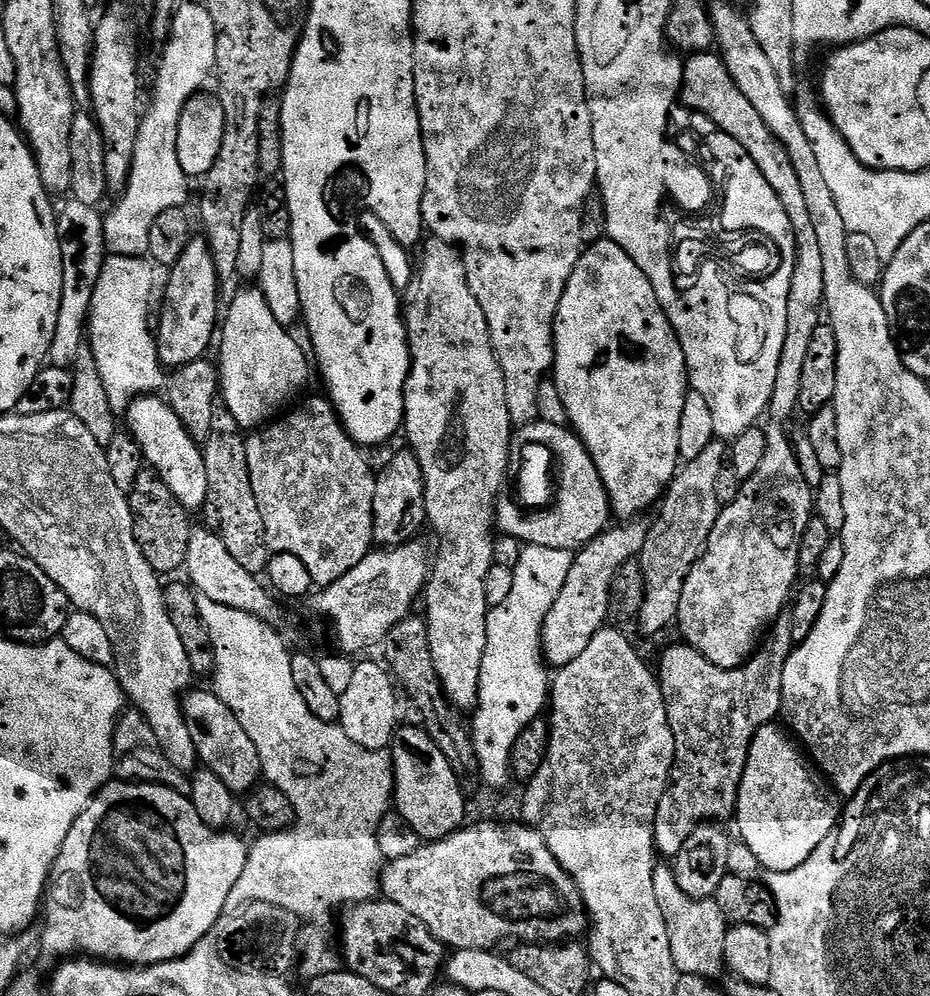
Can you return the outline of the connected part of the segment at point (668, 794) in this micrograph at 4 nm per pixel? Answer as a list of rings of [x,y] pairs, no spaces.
[[[687,642],[679,643],[665,650],[658,667],[676,747],[672,779],[658,806],[655,822],[656,850],[661,857],[668,856],[664,858],[675,858],[682,850],[682,842],[700,824],[735,813],[736,795],[754,734],[781,715],[782,702],[782,680],[776,680],[776,688],[764,688],[764,684],[748,680],[748,672],[756,668],[754,658],[745,660],[739,668],[719,668]]]

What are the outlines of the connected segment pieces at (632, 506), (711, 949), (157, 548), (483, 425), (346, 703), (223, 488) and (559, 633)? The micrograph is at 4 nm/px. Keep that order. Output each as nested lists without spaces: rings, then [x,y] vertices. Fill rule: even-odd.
[[[601,238],[597,244],[592,244],[580,253],[580,261],[574,266],[570,278],[566,282],[566,290],[562,294],[562,302],[558,302],[556,321],[552,327],[552,345],[556,347],[556,363],[554,365],[554,381],[556,392],[559,394],[565,409],[568,412],[567,423],[571,425],[577,436],[584,442],[592,456],[594,466],[598,466],[598,472],[602,482],[608,491],[608,497],[612,499],[612,511],[620,518],[636,518],[644,512],[652,503],[659,501],[665,495],[669,484],[672,483],[681,463],[678,450],[678,426],[682,422],[682,406],[686,402],[690,391],[688,382],[688,367],[686,358],[682,354],[682,346],[676,337],[676,331],[670,326],[658,298],[654,294],[654,286],[650,286],[650,278],[638,270],[638,262],[622,250],[616,241]]]
[[[657,863],[654,870],[654,895],[658,898],[658,907],[662,909],[662,918],[666,918],[666,930],[670,930],[670,954],[674,954],[677,973],[715,977],[726,955],[726,921],[722,910],[715,898],[699,900],[686,894],[686,890],[678,886],[675,871],[664,864],[667,863]]]
[[[141,470],[134,478],[134,486],[127,493],[128,505],[132,511],[134,522],[134,534],[138,546],[142,548],[142,554],[146,556],[147,562],[154,571],[159,574],[172,572],[185,567],[187,558],[187,544],[191,536],[192,528],[188,520],[189,513],[184,511],[180,500],[166,486],[166,482],[155,470]]]
[[[429,235],[423,241],[420,252],[420,269],[412,280],[412,285],[402,292],[402,315],[404,317],[404,329],[408,331],[408,355],[410,363],[408,366],[408,377],[404,383],[404,423],[402,425],[403,435],[408,435],[407,447],[418,458],[418,466],[422,468],[424,479],[424,497],[426,498],[426,521],[427,527],[436,531],[440,539],[440,553],[435,553],[430,564],[428,582],[422,593],[422,604],[428,607],[426,619],[428,621],[428,633],[430,634],[430,650],[434,654],[434,668],[438,670],[438,678],[442,682],[444,692],[449,700],[461,710],[471,709],[476,703],[476,696],[479,694],[478,678],[482,670],[482,654],[486,650],[486,622],[490,605],[488,602],[488,591],[486,582],[492,569],[496,556],[496,540],[492,537],[492,528],[497,527],[496,515],[498,506],[496,499],[501,499],[502,493],[508,484],[508,474],[512,463],[512,442],[514,439],[514,425],[510,418],[510,406],[506,406],[506,378],[502,374],[500,360],[496,357],[496,351],[490,338],[490,330],[486,322],[486,314],[482,314],[482,306],[478,306],[478,298],[474,298],[474,290],[468,285],[468,275],[461,249],[455,244],[446,242],[442,238]]]
[[[368,660],[357,663],[354,670],[354,678],[346,694],[340,697],[340,715],[338,723],[340,727],[358,742],[358,746],[373,750],[384,750],[391,745],[397,731],[400,720],[400,700],[396,697],[398,684],[391,671],[383,663],[375,664]],[[397,723],[397,724],[396,724]]]
[[[223,398],[214,402],[214,414],[210,417],[210,434],[203,441],[204,465],[208,479],[208,497],[202,509],[207,527],[226,544],[227,550],[235,561],[255,574],[260,574],[268,567],[270,549],[264,540],[262,510],[258,510],[258,498],[254,498],[254,486],[250,482],[250,470],[244,457],[245,433],[238,426],[230,406]]]
[[[636,518],[621,523],[624,524],[621,528],[609,527],[573,555],[570,574],[566,574],[566,586],[562,586],[554,606],[550,606],[550,614],[546,614],[544,623],[544,659],[553,669],[559,670],[574,662],[574,658],[590,646],[590,638],[609,623],[608,607],[616,575],[622,566],[639,557],[648,540],[650,528],[642,521]]]

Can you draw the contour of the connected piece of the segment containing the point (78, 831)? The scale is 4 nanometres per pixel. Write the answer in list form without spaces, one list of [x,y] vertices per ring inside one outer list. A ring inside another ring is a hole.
[[[128,778],[113,779],[92,797],[92,801],[84,807],[82,814],[74,822],[70,834],[66,834],[66,842],[62,842],[60,853],[56,856],[56,863],[48,872],[42,897],[44,928],[40,938],[40,954],[44,961],[58,962],[73,956],[85,956],[102,962],[128,966],[159,964],[162,960],[174,960],[178,956],[191,952],[212,929],[216,915],[222,910],[230,890],[234,890],[234,882],[242,878],[242,870],[248,865],[249,841],[244,841],[242,837],[235,836],[232,832],[217,830],[213,825],[205,822],[202,814],[198,814],[198,810],[185,793],[183,796],[176,788],[167,788],[164,784],[156,783],[160,782],[133,782]]]

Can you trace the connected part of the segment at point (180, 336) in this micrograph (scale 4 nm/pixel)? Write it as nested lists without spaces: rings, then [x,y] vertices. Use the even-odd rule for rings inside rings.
[[[202,238],[202,248],[187,245],[185,252],[181,254],[181,257],[178,258],[176,264],[170,268],[167,274],[169,274],[168,289],[164,292],[164,309],[160,312],[160,329],[157,327],[154,335],[156,338],[156,353],[161,365],[165,369],[175,370],[195,360],[205,359],[207,352],[204,351],[211,344],[213,347],[214,337],[218,332],[218,312],[216,316],[216,285],[218,285],[218,277],[214,266],[214,258],[208,249],[207,240]],[[204,264],[208,264],[208,278],[206,280],[202,276]]]

